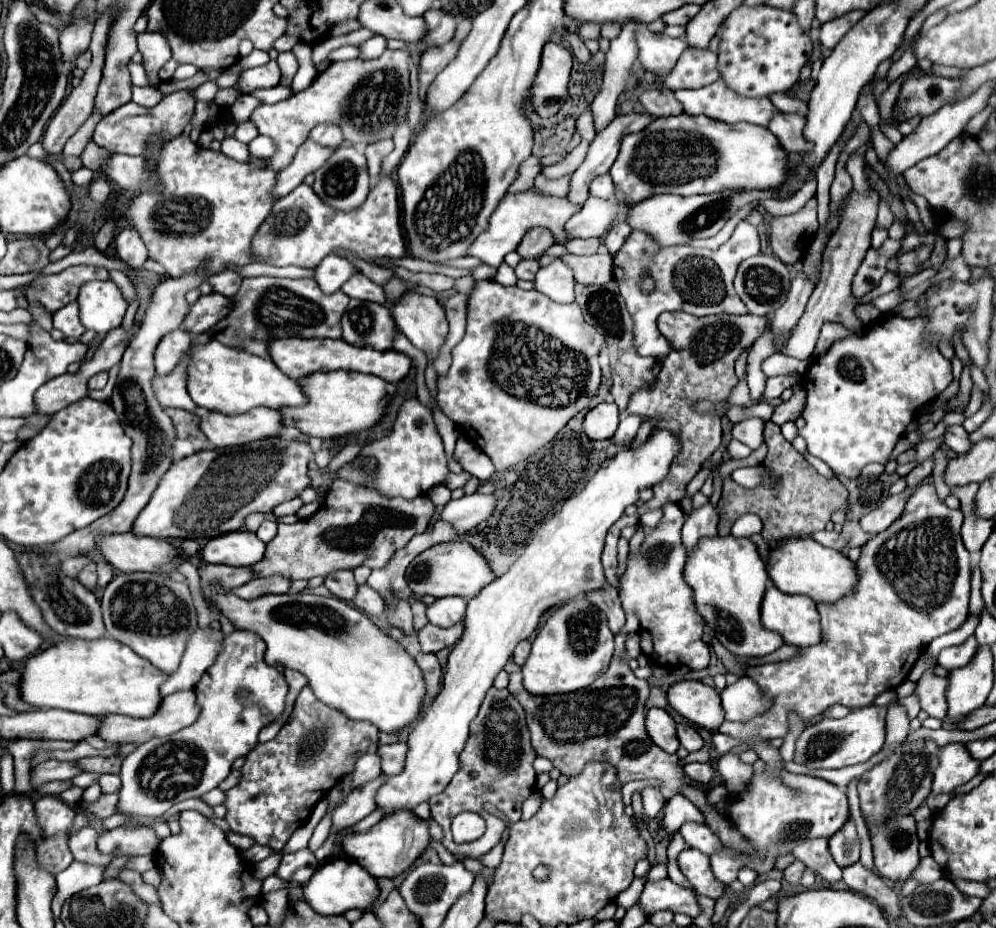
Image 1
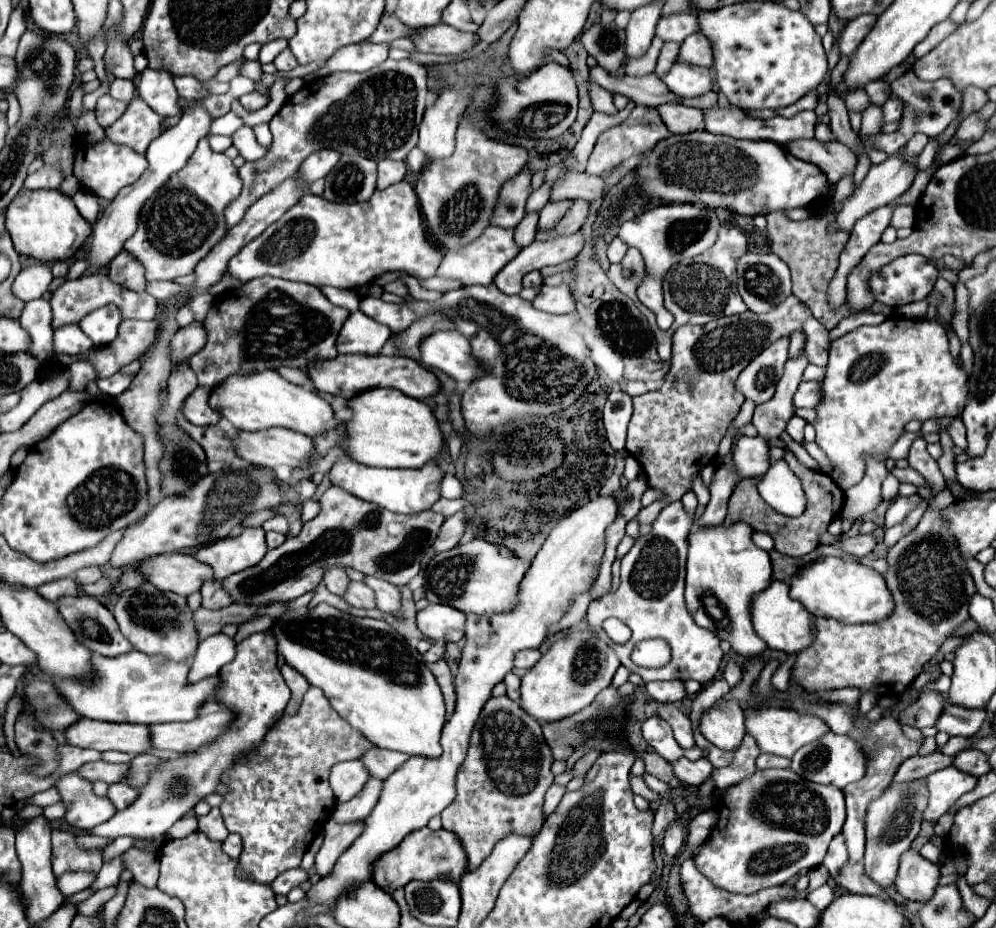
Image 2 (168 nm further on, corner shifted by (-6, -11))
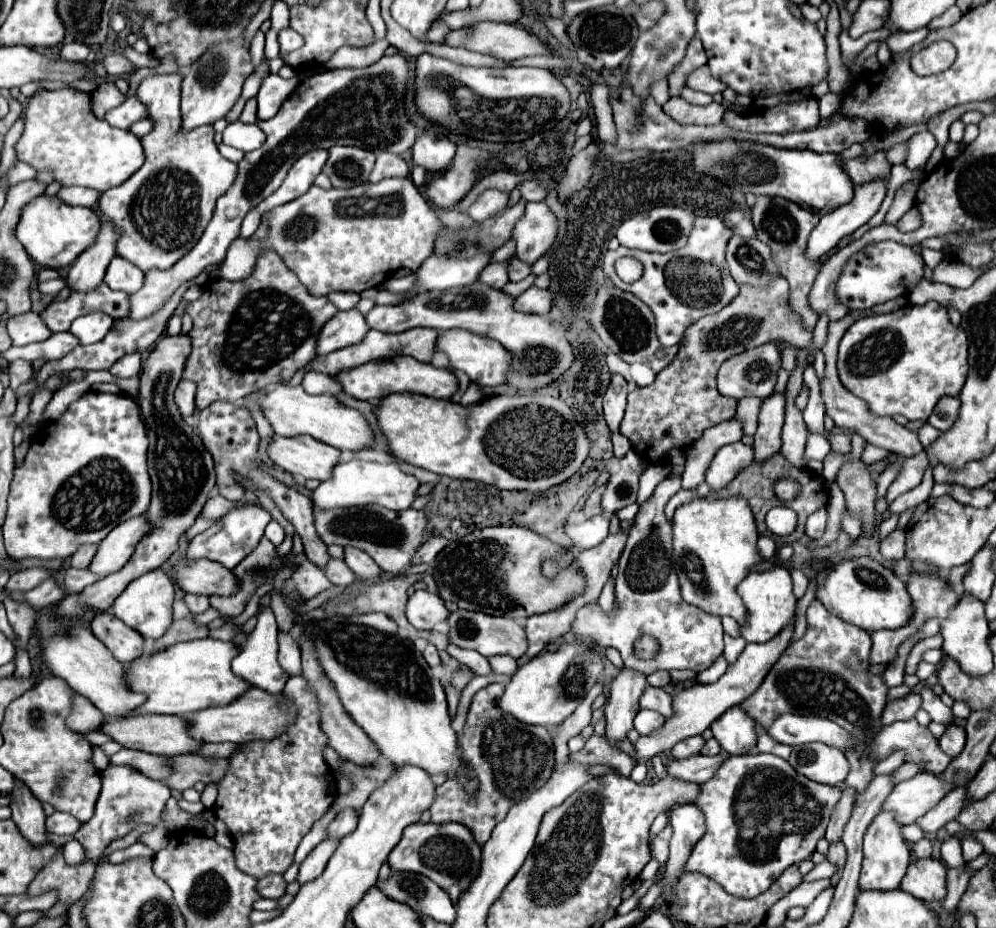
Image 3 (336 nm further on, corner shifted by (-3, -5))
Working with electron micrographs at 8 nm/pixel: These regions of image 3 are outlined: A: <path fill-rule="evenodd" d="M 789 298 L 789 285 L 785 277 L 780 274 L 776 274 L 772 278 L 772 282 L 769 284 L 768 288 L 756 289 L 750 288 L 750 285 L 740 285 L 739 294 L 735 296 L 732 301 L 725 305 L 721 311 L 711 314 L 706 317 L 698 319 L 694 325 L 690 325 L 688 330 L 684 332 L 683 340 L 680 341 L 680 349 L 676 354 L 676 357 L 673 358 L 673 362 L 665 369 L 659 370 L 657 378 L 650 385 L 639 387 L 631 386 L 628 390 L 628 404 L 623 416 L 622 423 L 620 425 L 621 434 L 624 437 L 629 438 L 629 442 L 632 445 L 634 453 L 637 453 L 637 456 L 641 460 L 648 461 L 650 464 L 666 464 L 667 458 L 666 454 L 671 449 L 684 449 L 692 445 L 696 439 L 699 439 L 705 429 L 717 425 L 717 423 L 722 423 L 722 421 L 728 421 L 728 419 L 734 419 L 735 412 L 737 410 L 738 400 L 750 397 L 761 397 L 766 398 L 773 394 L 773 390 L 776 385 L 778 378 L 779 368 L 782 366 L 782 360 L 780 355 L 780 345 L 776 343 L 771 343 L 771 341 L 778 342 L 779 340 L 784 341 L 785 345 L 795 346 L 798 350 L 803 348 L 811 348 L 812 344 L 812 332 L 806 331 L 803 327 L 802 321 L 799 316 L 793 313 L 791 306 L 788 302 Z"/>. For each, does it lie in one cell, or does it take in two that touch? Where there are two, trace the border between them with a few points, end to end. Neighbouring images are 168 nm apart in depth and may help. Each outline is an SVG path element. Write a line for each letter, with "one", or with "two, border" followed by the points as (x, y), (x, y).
A: two, border (770, 342), (733, 354), (718, 368), (716, 389), (721, 394), (737, 400)

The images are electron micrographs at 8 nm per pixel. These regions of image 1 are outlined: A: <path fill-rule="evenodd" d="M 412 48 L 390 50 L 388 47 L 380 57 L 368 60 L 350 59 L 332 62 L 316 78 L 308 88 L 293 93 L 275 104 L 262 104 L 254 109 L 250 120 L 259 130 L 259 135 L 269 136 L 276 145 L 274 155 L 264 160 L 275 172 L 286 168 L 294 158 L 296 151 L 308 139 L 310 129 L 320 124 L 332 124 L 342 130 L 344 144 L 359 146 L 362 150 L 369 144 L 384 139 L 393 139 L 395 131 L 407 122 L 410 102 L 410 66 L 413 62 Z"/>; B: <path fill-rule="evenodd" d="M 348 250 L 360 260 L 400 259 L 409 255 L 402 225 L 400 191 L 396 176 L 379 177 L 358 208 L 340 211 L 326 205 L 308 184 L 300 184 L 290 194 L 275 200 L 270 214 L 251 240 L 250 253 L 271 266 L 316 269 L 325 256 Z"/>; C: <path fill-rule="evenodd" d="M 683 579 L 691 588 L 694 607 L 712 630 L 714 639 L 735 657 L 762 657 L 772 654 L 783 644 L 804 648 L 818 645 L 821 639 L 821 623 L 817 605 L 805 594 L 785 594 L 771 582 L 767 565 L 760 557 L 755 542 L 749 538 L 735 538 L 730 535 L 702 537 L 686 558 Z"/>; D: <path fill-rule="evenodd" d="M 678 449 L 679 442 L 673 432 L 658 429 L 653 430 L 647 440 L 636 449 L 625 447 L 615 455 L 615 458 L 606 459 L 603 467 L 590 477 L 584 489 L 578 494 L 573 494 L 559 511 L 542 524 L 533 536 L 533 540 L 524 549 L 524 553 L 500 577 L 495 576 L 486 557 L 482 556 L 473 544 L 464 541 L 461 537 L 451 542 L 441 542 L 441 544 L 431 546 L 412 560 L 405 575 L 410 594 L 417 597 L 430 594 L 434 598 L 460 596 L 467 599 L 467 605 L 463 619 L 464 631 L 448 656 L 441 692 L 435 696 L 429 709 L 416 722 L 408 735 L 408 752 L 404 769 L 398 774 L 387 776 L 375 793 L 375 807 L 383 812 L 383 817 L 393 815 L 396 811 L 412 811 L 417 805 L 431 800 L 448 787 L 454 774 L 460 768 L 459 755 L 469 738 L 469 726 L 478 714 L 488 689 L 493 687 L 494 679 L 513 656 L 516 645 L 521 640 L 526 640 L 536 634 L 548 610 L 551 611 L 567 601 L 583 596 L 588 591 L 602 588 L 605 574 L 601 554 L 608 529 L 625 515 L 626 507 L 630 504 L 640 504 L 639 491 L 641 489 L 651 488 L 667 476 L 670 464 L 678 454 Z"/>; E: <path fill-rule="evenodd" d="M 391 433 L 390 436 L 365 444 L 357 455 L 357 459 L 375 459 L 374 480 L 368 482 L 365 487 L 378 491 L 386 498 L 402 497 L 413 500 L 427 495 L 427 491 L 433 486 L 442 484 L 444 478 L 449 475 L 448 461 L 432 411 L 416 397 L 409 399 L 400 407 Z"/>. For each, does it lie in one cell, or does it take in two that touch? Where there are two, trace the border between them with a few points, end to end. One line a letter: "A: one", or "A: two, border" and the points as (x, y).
A: one
B: one
C: two, border (769, 579), (759, 605), (759, 620), (764, 627), (775, 631), (784, 643)
D: two, border (497, 577), (475, 595), (467, 599)
E: one

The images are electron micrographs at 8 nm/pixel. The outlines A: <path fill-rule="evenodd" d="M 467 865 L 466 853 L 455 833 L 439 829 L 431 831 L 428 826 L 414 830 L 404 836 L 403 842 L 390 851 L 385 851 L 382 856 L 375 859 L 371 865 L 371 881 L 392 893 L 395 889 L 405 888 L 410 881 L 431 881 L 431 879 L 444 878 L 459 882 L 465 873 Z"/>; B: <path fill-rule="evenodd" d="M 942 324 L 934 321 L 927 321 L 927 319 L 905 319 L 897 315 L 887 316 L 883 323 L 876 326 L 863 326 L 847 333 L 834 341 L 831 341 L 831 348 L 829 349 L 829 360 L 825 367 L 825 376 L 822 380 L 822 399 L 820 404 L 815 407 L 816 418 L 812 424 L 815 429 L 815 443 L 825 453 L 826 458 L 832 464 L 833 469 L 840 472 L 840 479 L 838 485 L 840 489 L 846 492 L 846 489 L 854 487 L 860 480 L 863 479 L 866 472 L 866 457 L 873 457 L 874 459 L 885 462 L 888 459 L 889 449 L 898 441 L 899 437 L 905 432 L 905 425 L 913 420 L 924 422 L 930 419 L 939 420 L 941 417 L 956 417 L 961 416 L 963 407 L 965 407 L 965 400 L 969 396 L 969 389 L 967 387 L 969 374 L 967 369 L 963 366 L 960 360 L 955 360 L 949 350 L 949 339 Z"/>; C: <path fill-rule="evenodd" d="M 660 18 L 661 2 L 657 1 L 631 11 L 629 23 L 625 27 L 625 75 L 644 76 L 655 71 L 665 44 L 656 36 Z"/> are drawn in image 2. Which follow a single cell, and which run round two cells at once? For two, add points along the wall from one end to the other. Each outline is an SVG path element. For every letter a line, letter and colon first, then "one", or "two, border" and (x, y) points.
A: one
B: one
C: two, border (655, 35), (643, 54), (626, 61)

